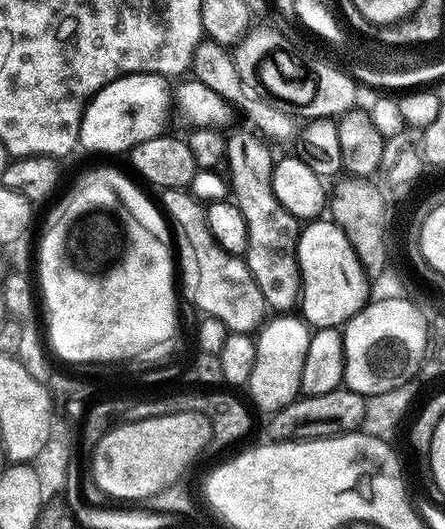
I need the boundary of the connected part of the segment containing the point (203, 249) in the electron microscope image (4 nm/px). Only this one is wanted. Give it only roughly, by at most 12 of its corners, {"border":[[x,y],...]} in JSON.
{"border":[[161,189],[196,261],[196,306],[252,334],[266,303],[247,262],[226,252],[191,189]]}

